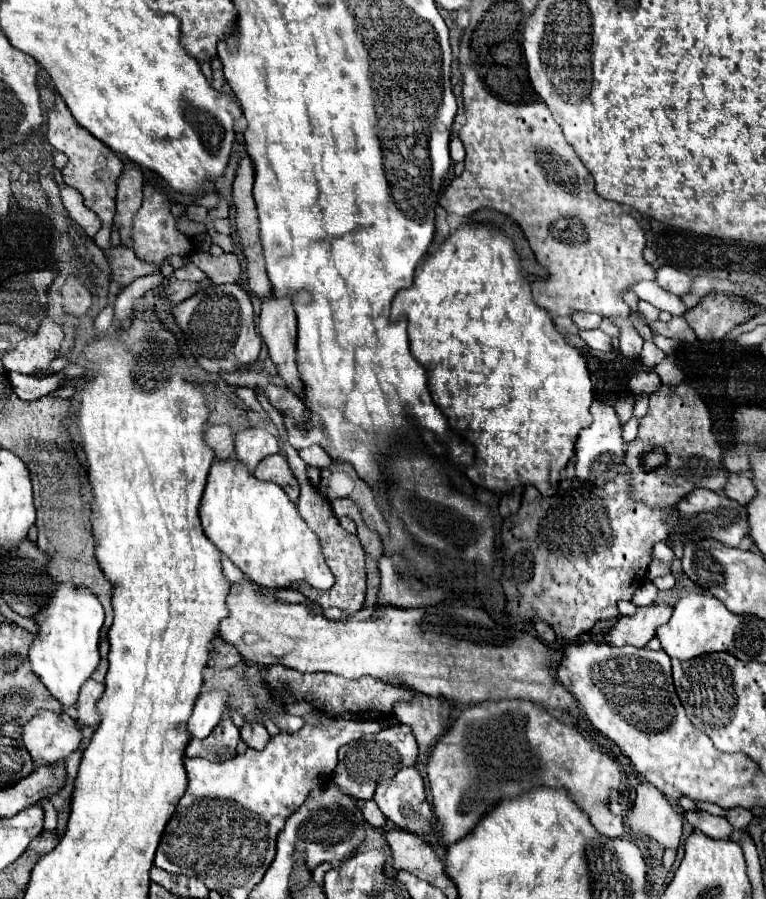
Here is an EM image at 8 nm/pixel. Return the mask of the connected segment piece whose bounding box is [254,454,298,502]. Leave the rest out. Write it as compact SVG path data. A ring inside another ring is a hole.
M284 454L266 456L266 458L258 464L258 468L254 470L254 476L256 476L256 478L262 478L262 480L272 480L272 482L280 484L280 486L284 488L284 492L290 496L292 502L298 500L298 482L294 480L294 476L292 476L292 472L290 472Z

